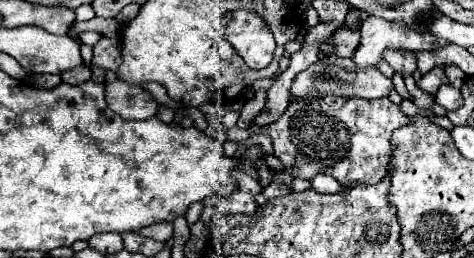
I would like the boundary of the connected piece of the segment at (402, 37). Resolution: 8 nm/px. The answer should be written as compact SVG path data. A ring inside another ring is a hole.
M368 17L360 27L362 43L356 47L352 61L358 67L372 67L384 63L386 49L400 51L432 51L448 45L448 41L436 39L424 31L404 31L400 23L388 23L380 17Z

